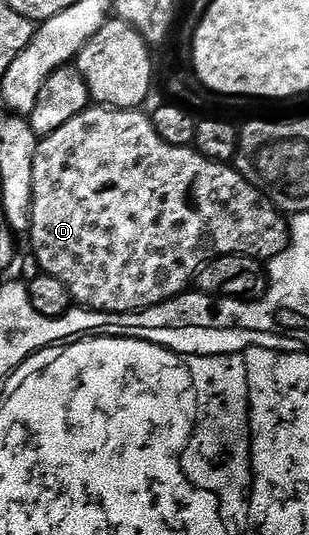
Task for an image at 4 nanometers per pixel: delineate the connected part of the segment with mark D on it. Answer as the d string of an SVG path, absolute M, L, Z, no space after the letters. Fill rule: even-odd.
M90 105L85 108L83 113L71 117L71 121L67 121L67 125L63 125L63 129L55 129L55 133L44 136L37 144L35 165L33 166L33 212L31 213L31 221L33 224L30 225L27 232L28 238L33 238L33 255L37 258L38 265L41 266L38 268L40 268L44 274L59 277L59 281L63 281L63 285L67 285L67 289L73 295L74 304L80 305L82 308L90 311L106 311L108 315L131 315L134 311L146 311L149 307L166 303L169 299L174 299L176 295L186 294L186 292L190 290L191 284L196 280L198 271L200 271L206 263L210 263L212 259L217 259L221 255L246 255L252 259L262 261L274 259L279 253L283 253L283 249L287 249L287 245L289 244L289 225L284 218L282 220L281 218L283 218L283 215L278 207L257 187L252 187L232 166L211 161L207 157L200 155L193 147L167 145L167 141L163 141L163 137L159 137L159 133L155 133L155 125L153 124L152 118L141 109L120 111L118 107Z

